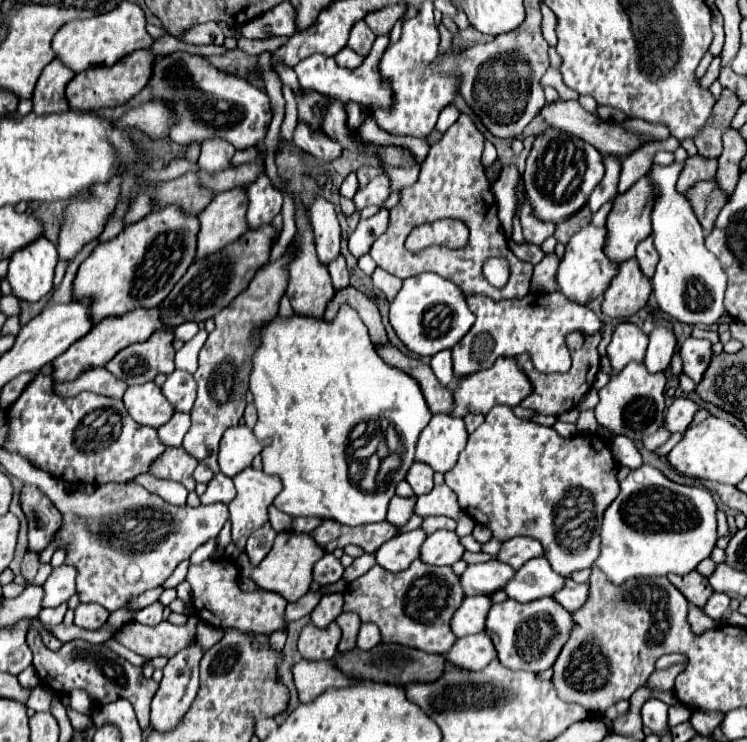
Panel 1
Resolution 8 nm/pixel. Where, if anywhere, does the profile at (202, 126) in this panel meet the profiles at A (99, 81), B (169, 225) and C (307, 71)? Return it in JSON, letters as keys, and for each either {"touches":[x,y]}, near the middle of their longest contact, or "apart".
{"A":{"touches":[152,71]},"B":"apart","C":"apart"}

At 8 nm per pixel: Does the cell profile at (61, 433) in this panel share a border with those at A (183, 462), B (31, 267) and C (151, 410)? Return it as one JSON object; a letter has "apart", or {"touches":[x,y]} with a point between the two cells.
{"A":{"touches":[157,458]},"B":"apart","C":{"touches":[133,418]}}

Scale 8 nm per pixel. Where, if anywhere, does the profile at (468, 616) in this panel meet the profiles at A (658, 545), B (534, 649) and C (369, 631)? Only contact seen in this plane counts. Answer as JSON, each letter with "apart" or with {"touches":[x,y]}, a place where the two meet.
{"A":"apart","B":{"touches":[485,617]},"C":"apart"}

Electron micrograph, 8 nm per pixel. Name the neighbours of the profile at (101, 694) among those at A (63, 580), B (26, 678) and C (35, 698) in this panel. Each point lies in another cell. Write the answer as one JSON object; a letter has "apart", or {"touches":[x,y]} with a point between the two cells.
{"A":"apart","B":{"touches":[36,674]},"C":{"touches":[47,688]}}

